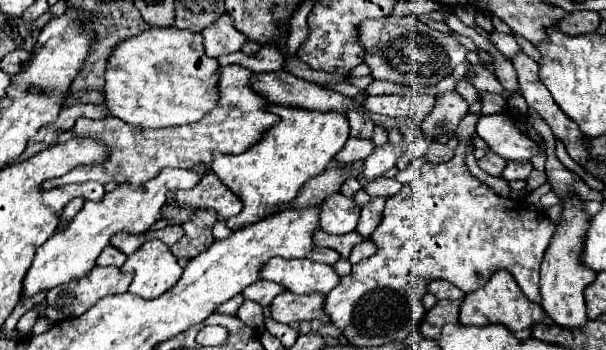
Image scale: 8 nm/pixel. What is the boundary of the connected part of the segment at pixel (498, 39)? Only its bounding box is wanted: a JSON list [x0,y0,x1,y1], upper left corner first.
[491,31,521,61]

